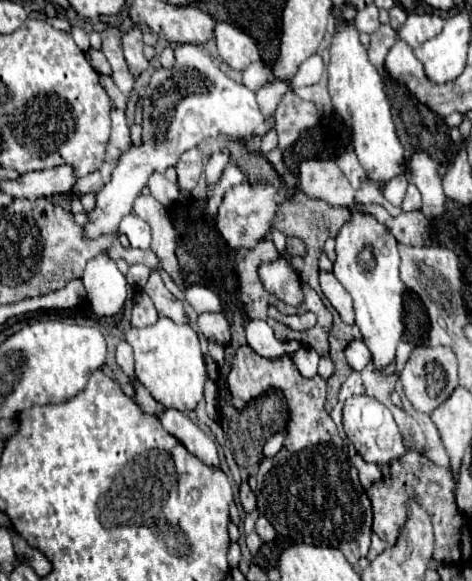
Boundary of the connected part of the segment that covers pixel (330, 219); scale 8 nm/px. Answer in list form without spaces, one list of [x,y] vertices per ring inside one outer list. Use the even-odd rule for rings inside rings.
[[[297,185],[295,195],[289,195],[289,193],[287,193],[287,197],[279,203],[277,215],[275,215],[275,219],[273,219],[275,227],[277,227],[281,233],[285,233],[285,235],[297,235],[297,237],[301,237],[301,239],[305,241],[305,245],[307,245],[307,249],[309,249],[309,251],[307,251],[307,257],[295,257],[291,263],[293,263],[293,267],[299,271],[301,279],[307,281],[319,295],[323,295],[321,289],[319,289],[319,265],[317,265],[319,253],[321,253],[321,249],[323,249],[325,239],[327,239],[327,237],[335,237],[337,231],[341,229],[341,225],[343,225],[347,219],[349,219],[349,209],[345,209],[345,207],[329,207],[329,203],[325,203],[325,201],[321,201],[321,199],[309,199],[309,197],[301,191],[299,185]]]

